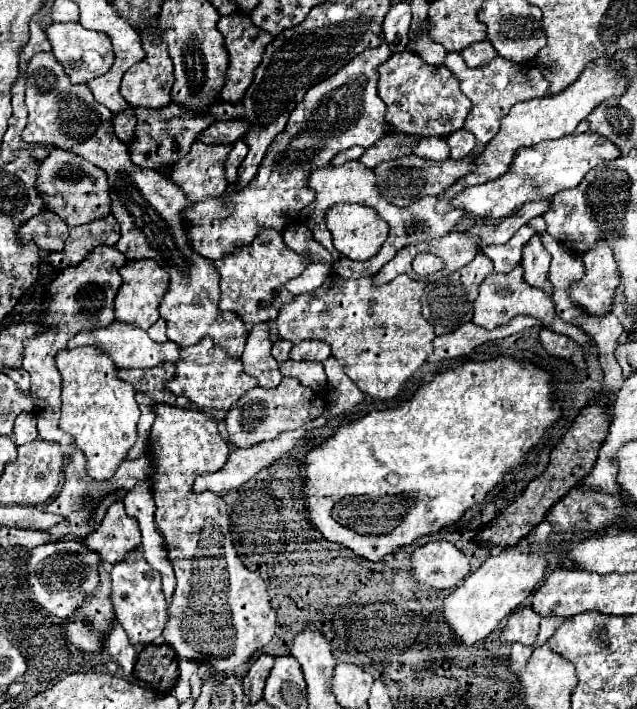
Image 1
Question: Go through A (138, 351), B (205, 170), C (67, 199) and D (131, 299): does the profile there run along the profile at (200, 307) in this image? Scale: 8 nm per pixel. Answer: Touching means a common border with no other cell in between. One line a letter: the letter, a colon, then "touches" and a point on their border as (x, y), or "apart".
A: touches (176, 343)
B: touches (181, 189)
C: touches (95, 166)
D: touches (163, 268)

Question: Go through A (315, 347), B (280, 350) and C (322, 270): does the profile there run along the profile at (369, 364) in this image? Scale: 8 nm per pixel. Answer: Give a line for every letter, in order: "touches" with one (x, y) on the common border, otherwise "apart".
A: touches (315, 339)
B: touches (287, 340)
C: touches (316, 288)

